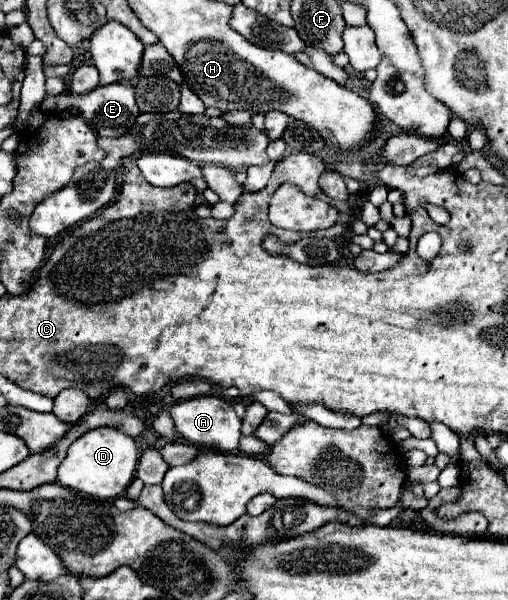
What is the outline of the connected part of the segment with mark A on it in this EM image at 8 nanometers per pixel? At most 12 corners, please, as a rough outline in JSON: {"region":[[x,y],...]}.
{"region":[[216,396],[178,402],[170,416],[190,444],[236,452],[240,418]]}

